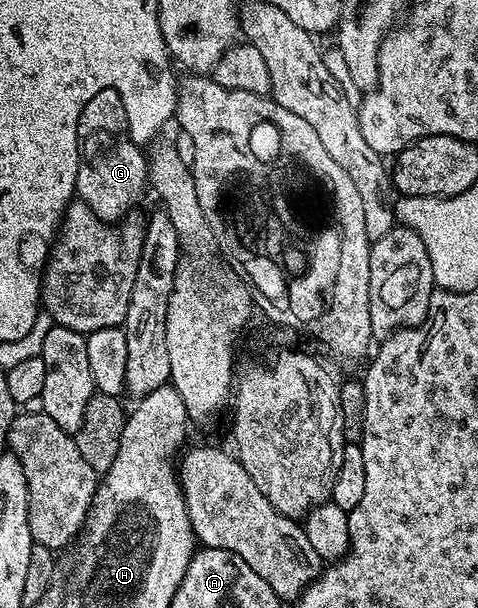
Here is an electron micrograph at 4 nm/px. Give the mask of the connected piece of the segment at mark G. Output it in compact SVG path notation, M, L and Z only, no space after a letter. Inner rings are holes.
M115 87L100 89L100 93L96 93L88 105L84 105L84 113L80 113L78 122L78 141L81 162L78 164L77 198L90 206L103 223L114 225L125 220L122 218L137 205L142 190L147 190L148 159L143 148L134 142L131 112L124 96Z

